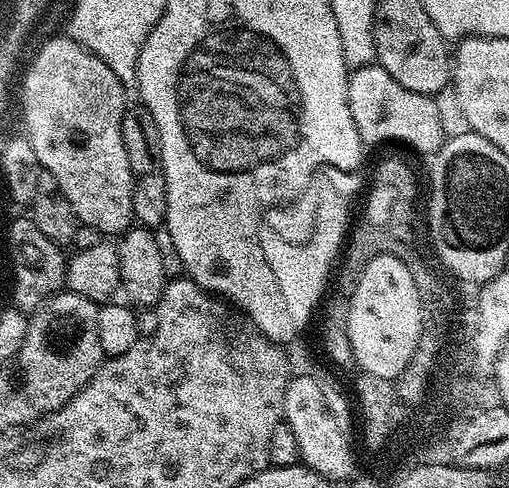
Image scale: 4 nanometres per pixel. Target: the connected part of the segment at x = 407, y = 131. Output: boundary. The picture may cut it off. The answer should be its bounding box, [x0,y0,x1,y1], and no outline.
[347,64,443,156]

